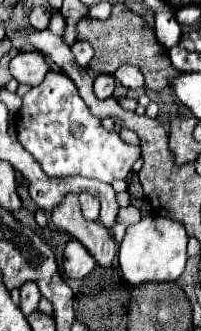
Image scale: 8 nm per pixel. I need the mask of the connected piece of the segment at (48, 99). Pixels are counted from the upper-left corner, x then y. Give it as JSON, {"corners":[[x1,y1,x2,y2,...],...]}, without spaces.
{"corners":[[48,71,44,81,22,97,22,107,16,115,16,133,24,149,36,157,50,177,84,175,112,183,126,179,140,157,138,145,130,145,116,131,102,127,100,119,90,113,78,95,74,81,62,71]]}

